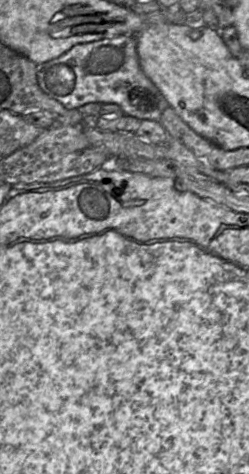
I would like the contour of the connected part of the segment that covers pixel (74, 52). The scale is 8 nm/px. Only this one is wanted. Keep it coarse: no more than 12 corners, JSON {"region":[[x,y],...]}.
{"region":[[134,35],[77,44],[36,64],[66,109],[115,103],[159,122],[169,103]]}

